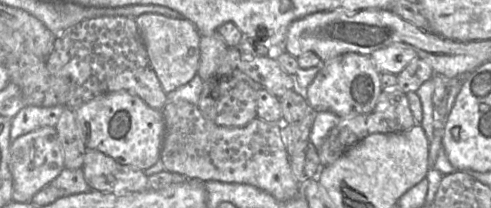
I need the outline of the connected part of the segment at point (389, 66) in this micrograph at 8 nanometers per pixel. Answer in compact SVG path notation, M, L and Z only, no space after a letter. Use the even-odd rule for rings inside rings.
M394 43L375 50L370 55L380 73L397 75L417 56L414 48L406 43Z

